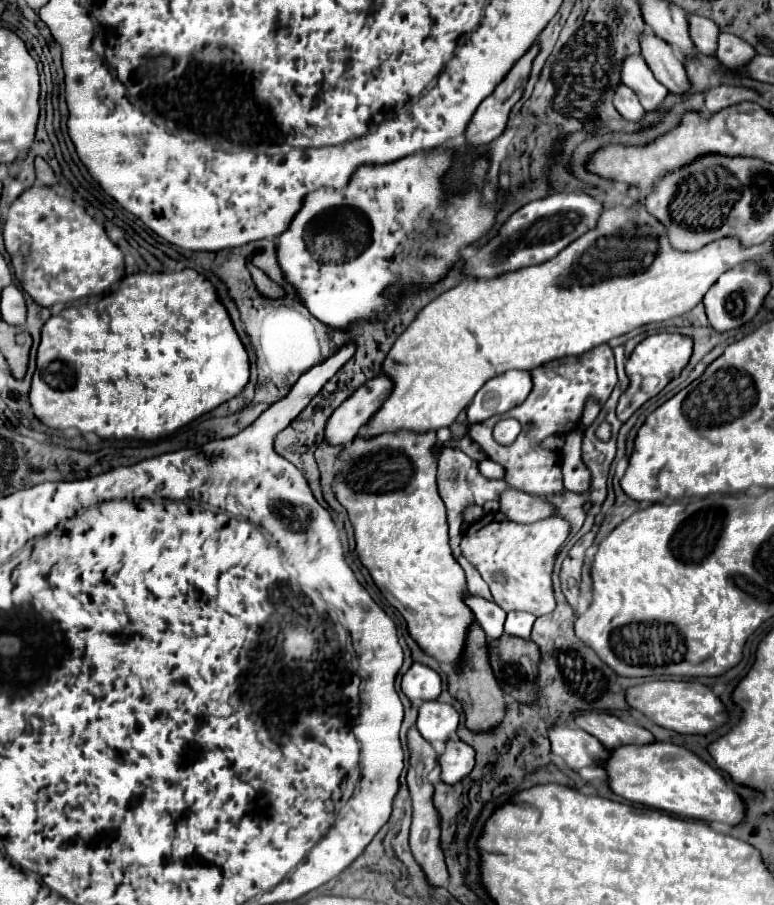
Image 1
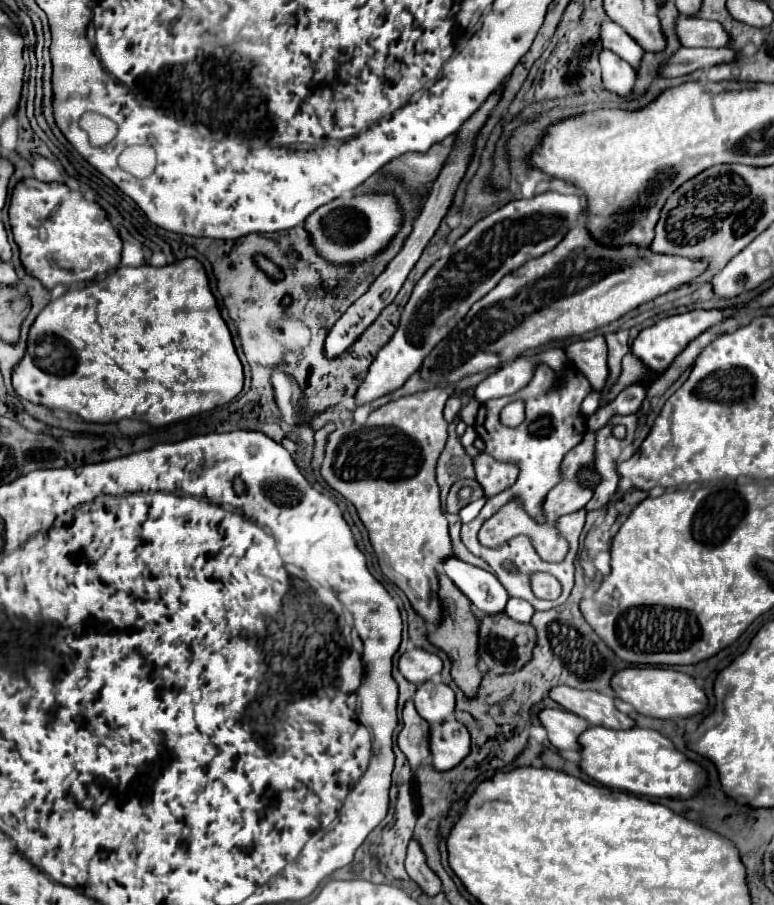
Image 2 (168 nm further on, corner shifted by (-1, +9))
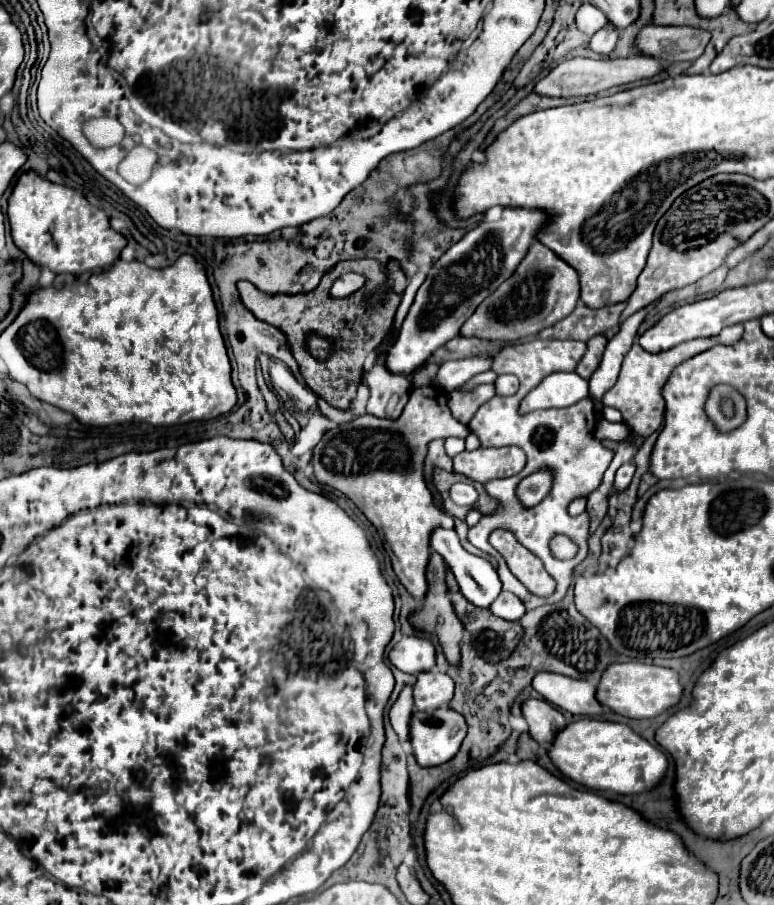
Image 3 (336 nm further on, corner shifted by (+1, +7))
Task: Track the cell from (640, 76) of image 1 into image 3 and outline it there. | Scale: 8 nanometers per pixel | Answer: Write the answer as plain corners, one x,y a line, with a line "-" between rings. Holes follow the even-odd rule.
582,4
580,10
578,10
578,14
576,14
576,24
578,24
578,28
580,28
584,34
594,36
600,28
604,28
604,24
608,24
608,20
606,20
606,16
604,16
598,8
594,8
592,4

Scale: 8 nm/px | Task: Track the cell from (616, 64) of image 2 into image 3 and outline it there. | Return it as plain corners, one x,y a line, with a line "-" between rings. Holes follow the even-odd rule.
608,24
604,30
596,32
596,36
592,36
590,48
600,56
608,56
614,50
616,40
618,40
618,30
612,24

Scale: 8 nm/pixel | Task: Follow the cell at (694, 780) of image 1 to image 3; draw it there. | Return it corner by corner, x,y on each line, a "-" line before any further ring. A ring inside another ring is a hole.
580,718
570,722
552,742
550,758
554,766
570,780
598,792
642,794
658,788
668,772
666,754
636,734
626,724

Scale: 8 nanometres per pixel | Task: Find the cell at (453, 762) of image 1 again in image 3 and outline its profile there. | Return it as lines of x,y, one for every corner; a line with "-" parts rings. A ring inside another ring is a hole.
444,706
432,714
414,712
412,746
420,766
440,766
456,756
466,738
466,720
452,708

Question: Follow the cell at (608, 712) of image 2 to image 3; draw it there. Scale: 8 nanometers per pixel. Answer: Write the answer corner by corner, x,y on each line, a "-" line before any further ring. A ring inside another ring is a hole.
542,672
532,680
532,688
550,704
576,716
600,716
602,704
596,700
596,686
586,680
572,680
562,674

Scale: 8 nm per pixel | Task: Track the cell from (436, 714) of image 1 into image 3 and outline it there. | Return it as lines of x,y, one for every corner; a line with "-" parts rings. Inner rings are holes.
422,672
418,676
418,682
414,684
414,706
420,712
434,712
436,708
448,704
454,696
454,682
438,672

